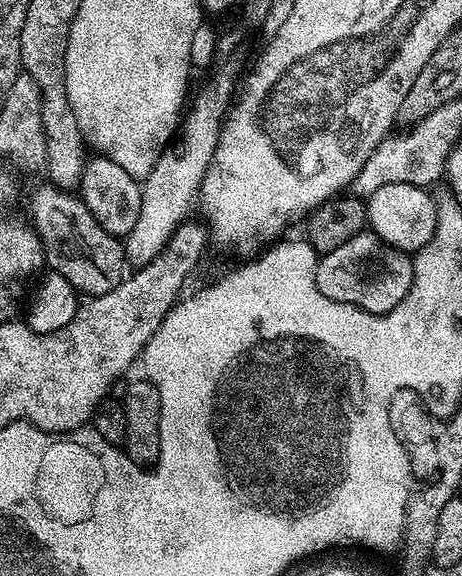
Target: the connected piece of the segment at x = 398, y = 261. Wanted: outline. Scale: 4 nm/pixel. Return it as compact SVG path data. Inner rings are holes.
M372 232L357 234L357 240L347 240L347 244L351 244L351 241L357 242L355 258L349 262L337 262L343 282L323 278L323 270L327 270L327 264L329 264L327 260L337 252L337 248L331 248L331 252L318 257L315 284L319 288L319 292L323 292L323 296L327 296L331 300L348 306L357 306L372 314L391 312L391 308L395 308L411 288L413 258L406 251L387 245L381 237Z

